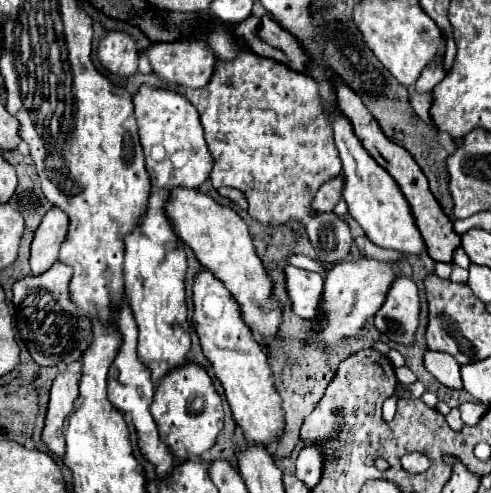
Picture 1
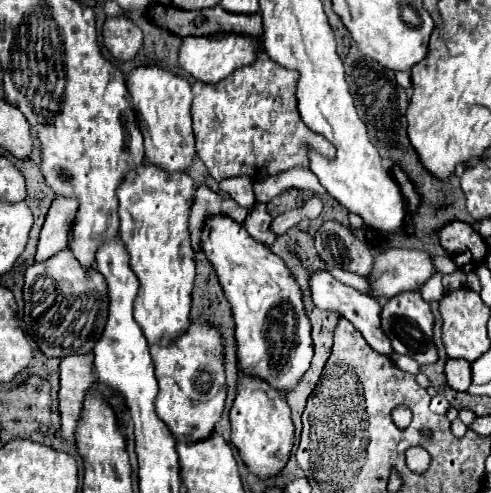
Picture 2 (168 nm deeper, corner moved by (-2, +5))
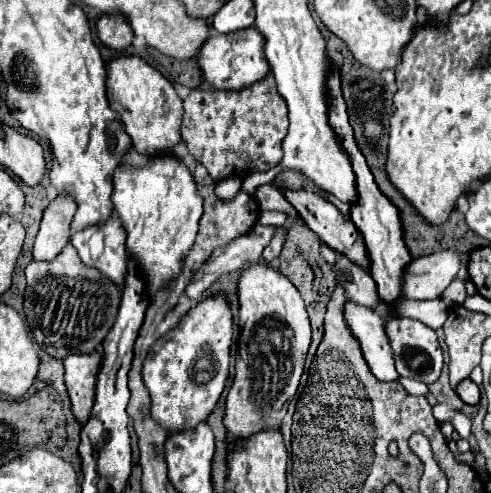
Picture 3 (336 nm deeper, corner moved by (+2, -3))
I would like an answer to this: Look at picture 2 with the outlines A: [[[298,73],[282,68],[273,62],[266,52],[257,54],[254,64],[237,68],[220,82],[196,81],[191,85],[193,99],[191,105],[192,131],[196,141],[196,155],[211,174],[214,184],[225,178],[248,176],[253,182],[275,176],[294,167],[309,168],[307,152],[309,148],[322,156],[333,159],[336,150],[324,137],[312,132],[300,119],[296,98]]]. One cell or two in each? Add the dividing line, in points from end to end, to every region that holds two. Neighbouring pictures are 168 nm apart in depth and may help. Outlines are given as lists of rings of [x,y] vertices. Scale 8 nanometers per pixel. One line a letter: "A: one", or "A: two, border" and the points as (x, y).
A: one

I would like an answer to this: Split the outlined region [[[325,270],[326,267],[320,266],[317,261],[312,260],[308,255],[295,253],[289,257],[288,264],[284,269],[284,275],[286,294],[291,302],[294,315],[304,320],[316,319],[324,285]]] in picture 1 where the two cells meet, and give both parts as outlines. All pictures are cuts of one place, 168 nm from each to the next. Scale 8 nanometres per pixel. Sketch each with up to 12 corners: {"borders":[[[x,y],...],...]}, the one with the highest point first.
{"borders":[[[295,253],[287,265],[320,273],[325,276],[326,267],[308,255]],[[286,266],[286,294],[294,315],[315,320],[324,276]]]}

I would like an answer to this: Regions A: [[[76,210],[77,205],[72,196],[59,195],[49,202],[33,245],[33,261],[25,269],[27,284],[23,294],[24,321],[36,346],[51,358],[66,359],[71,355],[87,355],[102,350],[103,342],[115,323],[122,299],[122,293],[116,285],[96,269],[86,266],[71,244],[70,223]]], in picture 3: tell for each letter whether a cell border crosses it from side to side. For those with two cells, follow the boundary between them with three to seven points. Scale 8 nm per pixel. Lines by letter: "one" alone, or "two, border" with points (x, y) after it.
A: two, border (70, 243), (50, 261), (33, 261)

